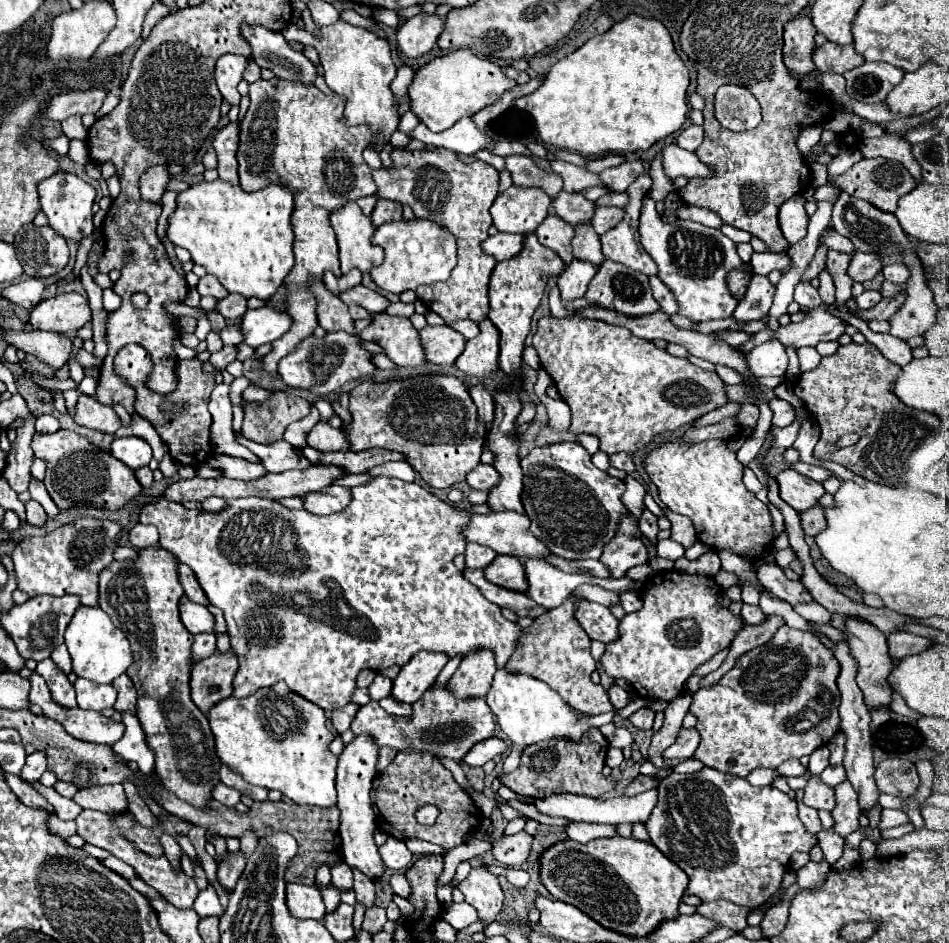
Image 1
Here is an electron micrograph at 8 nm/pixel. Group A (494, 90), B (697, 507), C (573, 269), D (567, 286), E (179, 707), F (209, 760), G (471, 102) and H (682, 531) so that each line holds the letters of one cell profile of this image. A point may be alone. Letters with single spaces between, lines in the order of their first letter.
A G
B
C D
E F
H

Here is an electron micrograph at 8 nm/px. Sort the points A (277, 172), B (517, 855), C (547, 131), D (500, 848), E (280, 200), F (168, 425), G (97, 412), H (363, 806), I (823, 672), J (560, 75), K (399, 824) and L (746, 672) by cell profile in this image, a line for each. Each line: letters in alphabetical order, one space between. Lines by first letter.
A
B D
C J
E
F
G
H
I L
K

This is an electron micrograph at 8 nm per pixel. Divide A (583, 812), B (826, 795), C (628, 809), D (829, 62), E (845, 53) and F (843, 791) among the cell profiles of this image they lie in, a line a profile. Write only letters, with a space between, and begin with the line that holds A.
A C
B
D E
F

